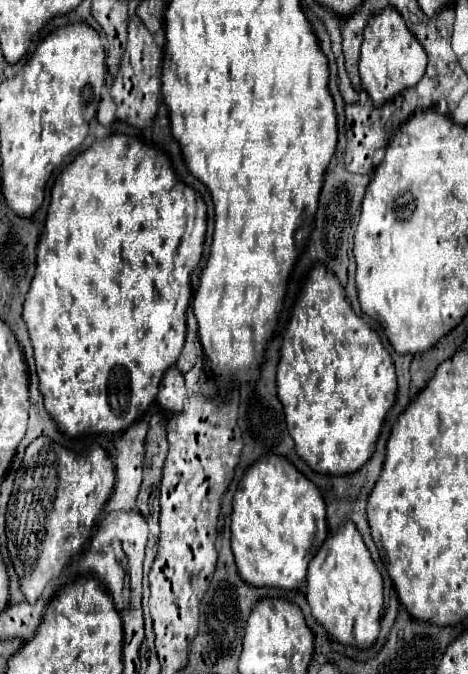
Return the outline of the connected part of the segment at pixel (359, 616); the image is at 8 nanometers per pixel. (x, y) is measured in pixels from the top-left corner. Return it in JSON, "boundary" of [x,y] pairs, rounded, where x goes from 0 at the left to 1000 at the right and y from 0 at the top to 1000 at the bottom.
{"boundary":[[[735,776],[692,803],[662,832],[654,859],[654,889],[671,918],[731,957],[786,963],[812,939],[812,909],[821,898],[816,856],[782,815],[756,776]]]}

